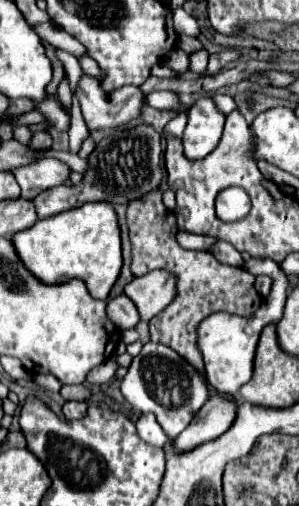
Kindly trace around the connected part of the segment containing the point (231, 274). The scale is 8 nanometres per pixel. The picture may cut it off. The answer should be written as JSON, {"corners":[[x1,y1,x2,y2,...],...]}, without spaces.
{"corners":[[150,192,138,202,128,206,128,230,132,240,132,266,134,276,142,276,156,268,170,270,178,276,178,294,174,302,156,318,150,320,152,342,166,344,184,356,192,366,204,372,202,354,196,346,198,324,214,312,234,312,238,316,252,316,262,298,254,288,254,276,246,268,236,268,218,262,210,252,184,250,178,240,178,226,174,212,166,210,162,202,162,192]]}

